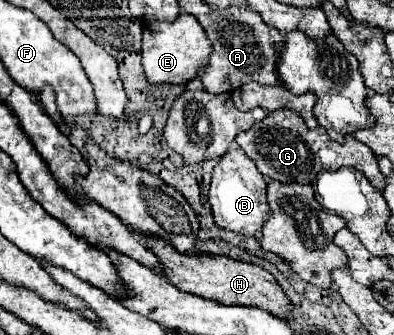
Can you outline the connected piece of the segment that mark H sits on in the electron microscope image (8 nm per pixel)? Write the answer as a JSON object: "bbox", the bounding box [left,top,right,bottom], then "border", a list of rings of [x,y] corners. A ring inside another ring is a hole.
{"bbox":[145,241,293,319],"border":[[[151,241],[145,243],[151,251],[157,253],[159,261],[163,263],[163,275],[181,291],[189,291],[193,295],[199,295],[203,299],[211,299],[223,305],[245,305],[245,307],[257,307],[263,311],[273,313],[279,319],[287,319],[293,305],[289,297],[283,293],[275,277],[251,263],[235,261],[231,257],[209,257],[209,255],[183,255],[177,249],[171,249],[165,241]]]}

